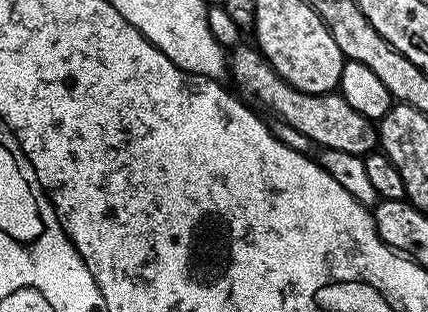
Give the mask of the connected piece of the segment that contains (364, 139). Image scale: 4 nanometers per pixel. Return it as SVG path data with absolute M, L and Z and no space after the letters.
M249 46L234 47L228 59L229 78L234 78L233 86L243 96L251 95L259 108L267 107L275 115L275 120L292 125L296 133L304 133L304 137L311 139L319 148L365 157L378 147L378 128L375 120L364 117L364 113L356 113L356 109L352 109L348 101L344 101L341 93L309 95L288 85L288 81L280 78L257 46Z

